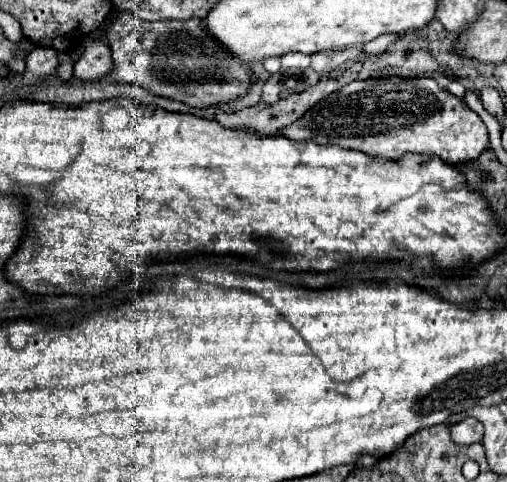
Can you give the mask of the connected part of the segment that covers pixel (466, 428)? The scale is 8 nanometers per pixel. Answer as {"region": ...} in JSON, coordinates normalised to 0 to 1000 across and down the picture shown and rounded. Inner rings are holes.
{"region":[[[925,863],[913,867],[905,880],[890,880],[886,896],[890,896],[890,913],[909,925],[953,913],[953,880],[941,867],[925,867]]]}

